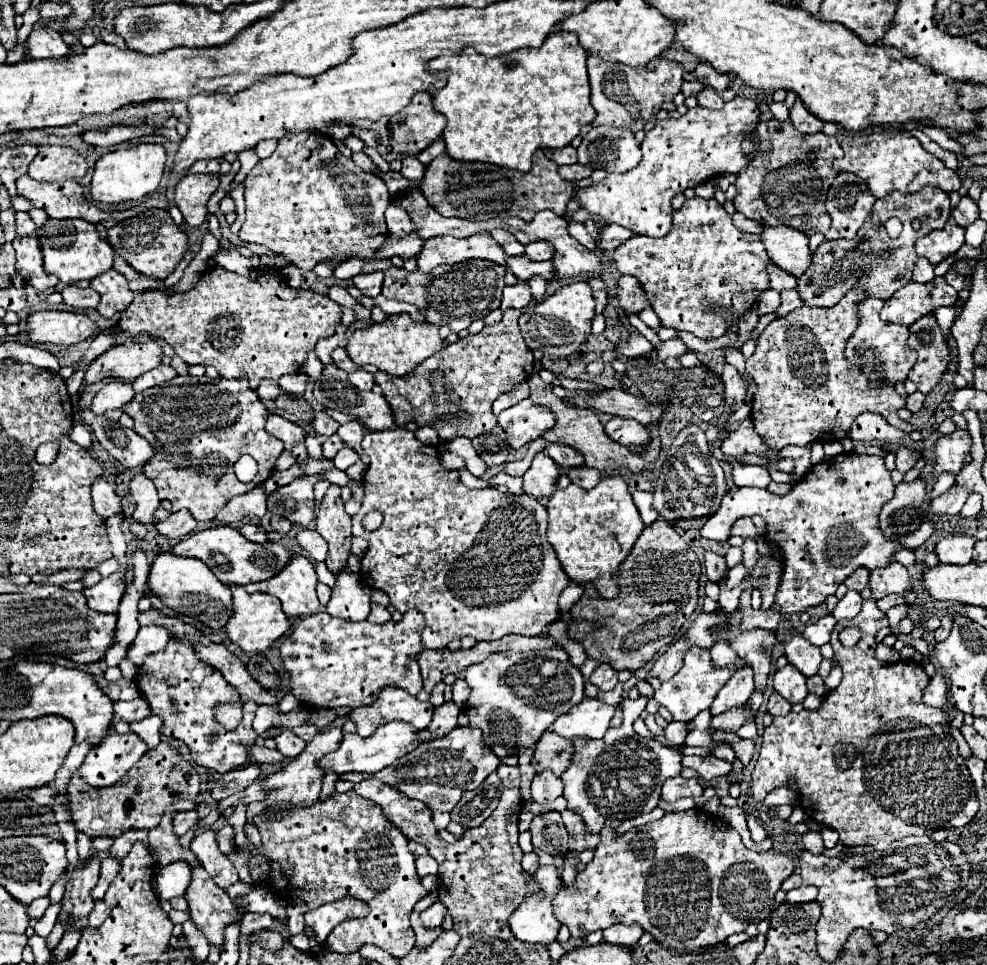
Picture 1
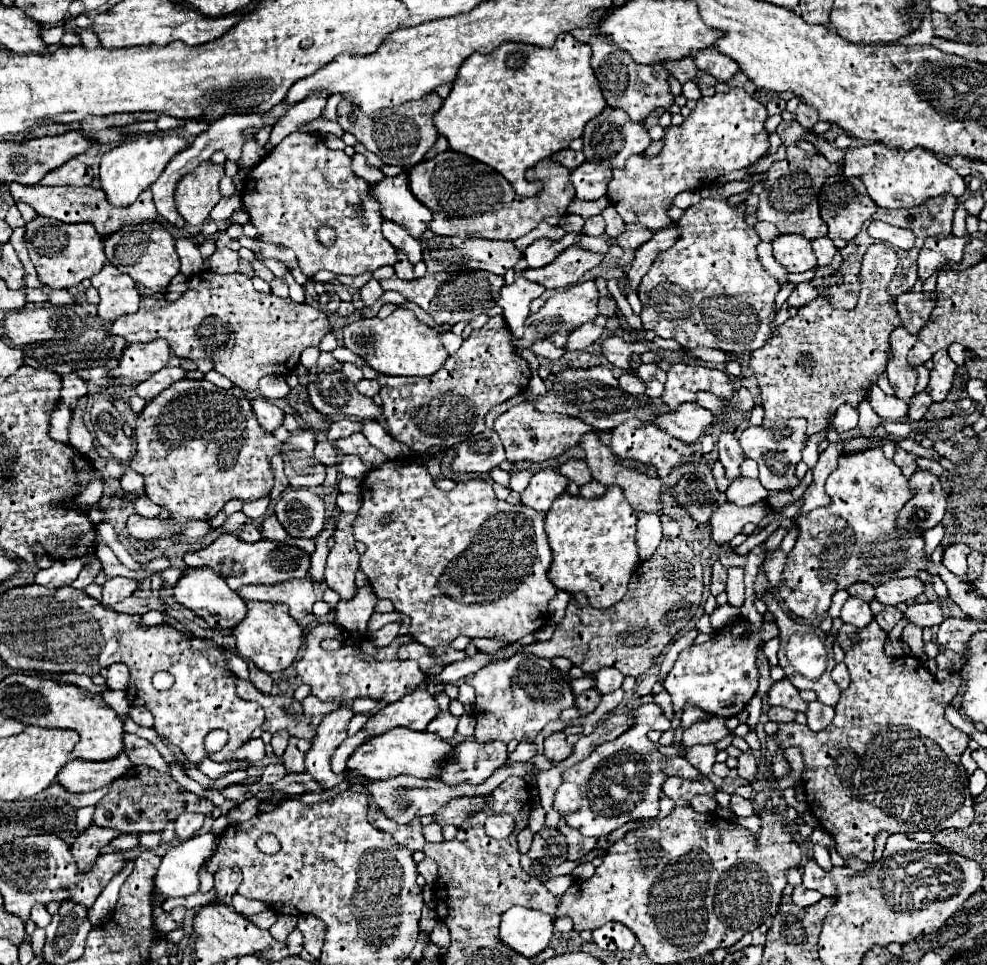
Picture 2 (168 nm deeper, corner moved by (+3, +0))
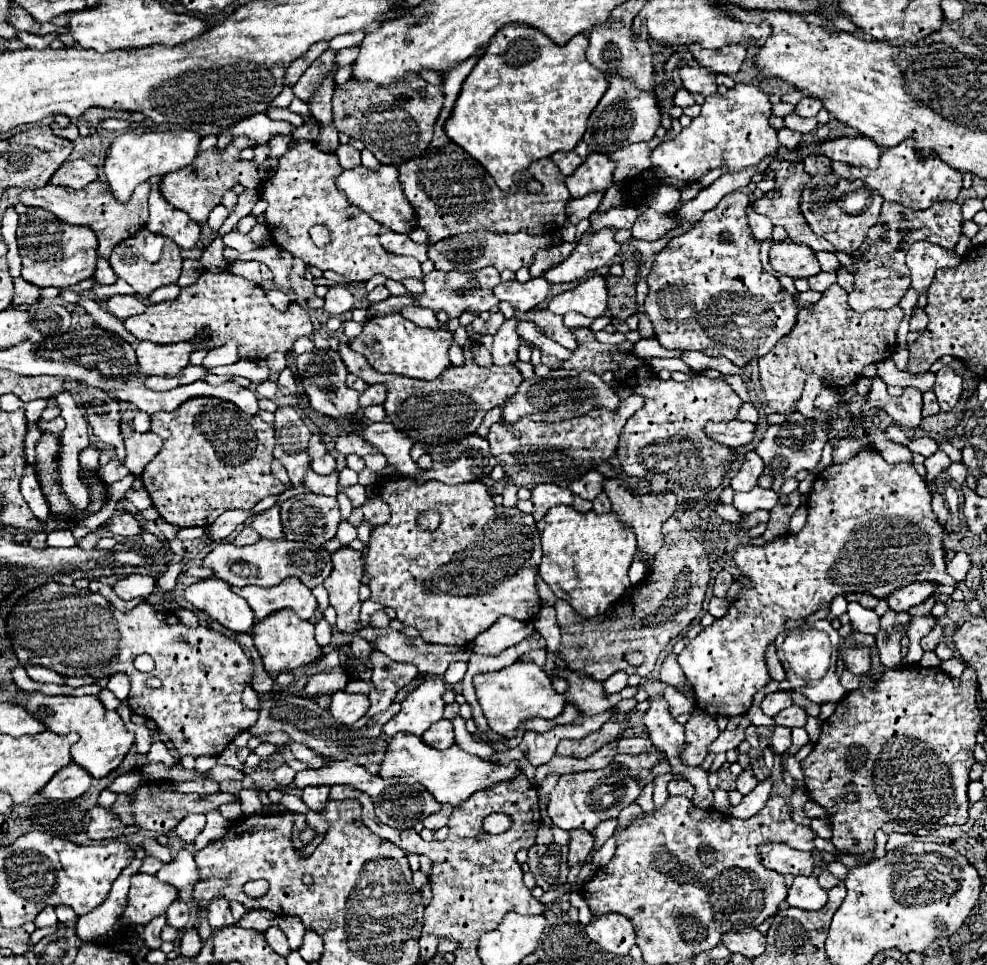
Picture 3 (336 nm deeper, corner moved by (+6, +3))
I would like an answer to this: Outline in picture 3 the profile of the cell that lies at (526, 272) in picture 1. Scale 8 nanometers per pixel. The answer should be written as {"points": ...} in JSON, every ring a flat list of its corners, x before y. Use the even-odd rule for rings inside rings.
{"points":[[598,230,596,234,586,232,574,252,560,262,560,266,552,266,552,270,542,276,548,282,574,282,584,278,590,270,606,266,620,252,620,244,614,242,612,230]]}

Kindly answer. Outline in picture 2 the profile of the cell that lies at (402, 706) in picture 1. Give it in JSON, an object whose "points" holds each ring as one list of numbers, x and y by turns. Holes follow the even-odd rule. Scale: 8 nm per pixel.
{"points":[[419,685,413,693,405,695,401,701,395,701,373,715,363,727,367,733,383,735,393,727,409,727,413,731,425,731,427,725,439,715,439,705,435,697]]}

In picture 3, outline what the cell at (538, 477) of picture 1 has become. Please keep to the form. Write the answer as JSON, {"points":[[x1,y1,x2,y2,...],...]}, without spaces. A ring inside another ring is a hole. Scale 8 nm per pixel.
{"points":[[540,484,540,486,534,486,532,490,532,504,534,504,534,510,532,510,532,516,536,522,540,522,544,518,544,514,552,508,552,506,558,506,558,504,566,504,570,506,572,504,572,492,570,490,564,490,556,484]]}

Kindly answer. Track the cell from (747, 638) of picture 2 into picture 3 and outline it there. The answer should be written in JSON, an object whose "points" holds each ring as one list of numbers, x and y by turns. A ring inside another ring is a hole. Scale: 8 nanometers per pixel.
{"points":[[862,448,850,462,846,464,832,464,828,468,824,468,816,480,814,480,814,486,808,494,808,522,806,526,794,534,794,536,782,536,782,538,776,538,774,542,770,542,768,546,740,546,736,556,734,556,734,562,738,564,738,568,742,570,744,576,750,576,750,580,754,582,754,588,744,588,738,602,734,600,728,614,724,618,718,618,714,620,712,626,706,626,696,638,692,638,686,648,682,650,682,654,678,654,678,664,680,668,684,670,686,678,690,680,692,688,694,688,694,694,696,694,696,706,712,716,736,716,736,714,746,714,748,708,752,706,752,696,764,688,772,678,766,670,766,662,764,662,764,652,766,652,766,646,770,642,774,642,774,638,784,632,784,620,792,618,792,620,800,620,800,618,806,618,822,608,828,608,830,606,830,600,838,594,846,594,846,592,866,592,866,594,872,594,876,598,886,598,890,592,902,588,902,586,908,586,912,582,940,582,940,584,946,584,946,586,956,586,956,582,946,574,946,560,942,558,942,532,944,532,944,526,938,524,932,508,930,508,930,490,926,486,926,480,914,470,912,464,888,464,880,452,876,452,874,448]]}

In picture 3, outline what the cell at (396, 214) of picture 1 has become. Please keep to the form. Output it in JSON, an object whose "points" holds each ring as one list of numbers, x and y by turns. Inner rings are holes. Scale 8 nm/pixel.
{"points":[[380,230,380,244,392,254,412,256,412,258,418,258,418,262,428,260,428,256,426,256,428,246,412,242,410,236,406,236,406,234,396,234,392,230]]}

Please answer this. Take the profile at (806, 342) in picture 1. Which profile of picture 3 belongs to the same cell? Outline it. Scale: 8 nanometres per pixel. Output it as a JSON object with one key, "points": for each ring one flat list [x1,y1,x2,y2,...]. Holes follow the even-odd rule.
{"points":[[838,284,830,286,816,304,800,310,792,332,780,338,768,354,758,358,760,384,772,412,790,414,802,396,806,378,812,374,822,376,824,382,836,390,846,390,860,378,864,366,894,354,896,330,906,312,900,306,894,306,888,310,872,308,860,314,854,312,846,300,846,290]]}

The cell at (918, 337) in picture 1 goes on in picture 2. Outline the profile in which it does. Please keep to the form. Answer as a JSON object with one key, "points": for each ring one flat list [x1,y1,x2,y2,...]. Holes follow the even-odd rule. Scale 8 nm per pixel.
{"points":[[937,351,933,355,933,371,931,371,931,381,927,387,927,393,933,397,933,401,945,401,951,387,953,387,953,377,957,371,957,365,951,361,947,351]]}

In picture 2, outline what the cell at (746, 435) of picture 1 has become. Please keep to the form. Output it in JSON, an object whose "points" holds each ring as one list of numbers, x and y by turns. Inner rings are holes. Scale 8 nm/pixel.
{"points":[[779,419,775,427,749,427,741,433,741,447,747,457,759,465,759,481,767,491,785,491,797,485,795,467,801,461,801,451,807,445,807,419]]}

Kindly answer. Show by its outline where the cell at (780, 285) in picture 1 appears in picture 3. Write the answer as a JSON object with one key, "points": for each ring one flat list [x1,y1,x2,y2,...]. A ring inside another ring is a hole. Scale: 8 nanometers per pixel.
{"points":[[748,208,748,222,754,232,754,238,762,244,766,240,772,240,772,222,760,214,756,214,752,208]]}

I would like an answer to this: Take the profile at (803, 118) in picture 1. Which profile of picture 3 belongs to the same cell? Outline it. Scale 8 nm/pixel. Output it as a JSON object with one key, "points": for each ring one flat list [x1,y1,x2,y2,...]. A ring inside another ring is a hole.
{"points":[[802,98,798,104,796,104,796,114,802,116,802,118,814,118,818,114,818,110,822,108,822,102,818,98]]}

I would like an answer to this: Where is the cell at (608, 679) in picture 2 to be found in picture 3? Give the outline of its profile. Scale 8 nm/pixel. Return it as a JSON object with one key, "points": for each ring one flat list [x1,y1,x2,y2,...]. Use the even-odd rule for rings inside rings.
{"points":[[616,672,616,674,612,674,610,678,606,678,606,680,602,682,602,686,604,686,604,690,606,690,608,694,614,694,614,692,620,692,620,690,626,686,626,680,628,680,628,674,626,674,626,672]]}

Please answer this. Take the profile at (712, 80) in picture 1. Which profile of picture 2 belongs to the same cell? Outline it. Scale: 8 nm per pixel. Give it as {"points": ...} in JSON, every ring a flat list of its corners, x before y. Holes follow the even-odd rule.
{"points":[[701,49,701,51,697,51,695,63,697,63,697,67,701,71,713,75,719,81,729,81,739,71,739,65,731,57,719,53,717,49]]}

